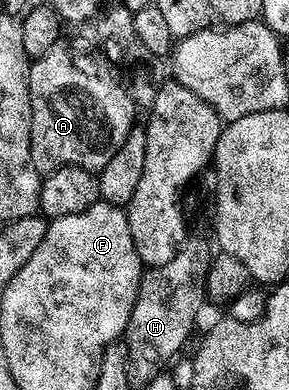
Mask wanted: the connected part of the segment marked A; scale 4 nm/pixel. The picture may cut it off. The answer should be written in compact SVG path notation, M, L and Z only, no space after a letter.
M62 37L42 57L30 63L30 109L32 110L32 140L30 157L41 173L57 171L60 167L84 167L98 173L118 153L118 145L132 132L134 104L124 84L104 52L91 38Z

